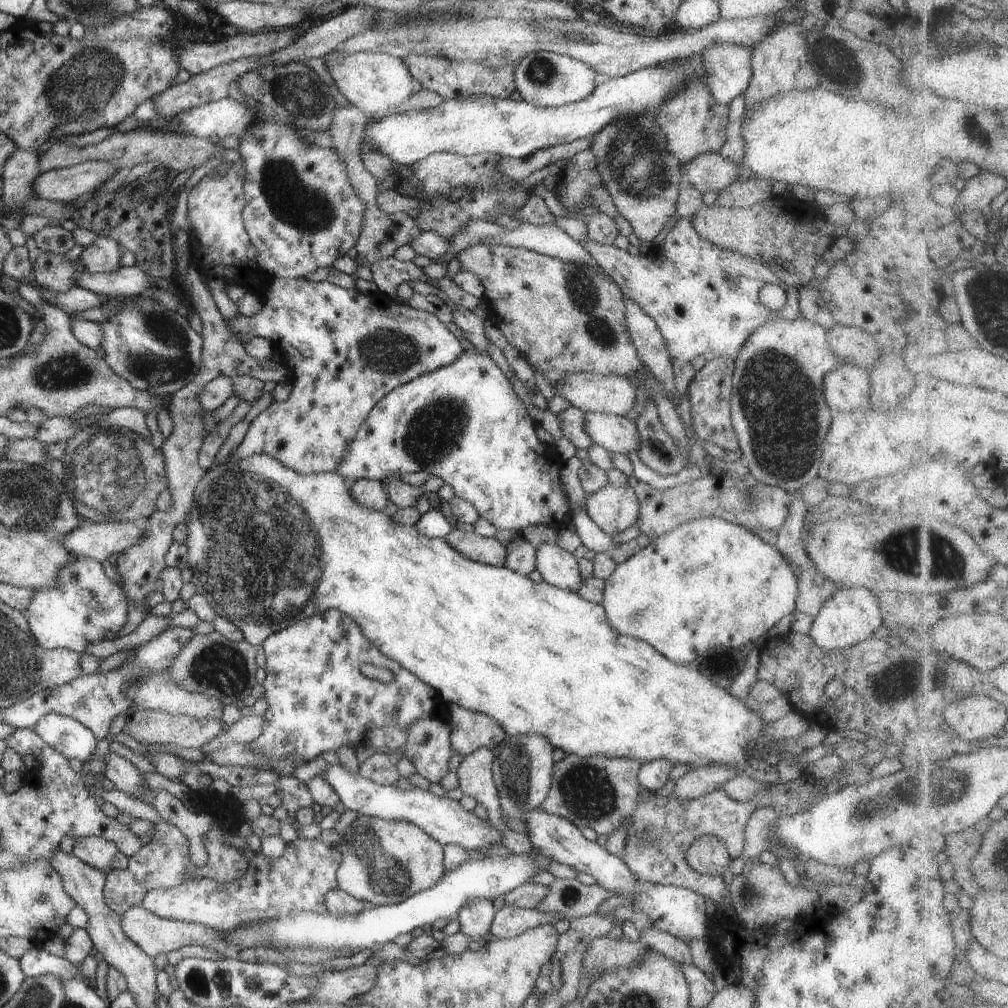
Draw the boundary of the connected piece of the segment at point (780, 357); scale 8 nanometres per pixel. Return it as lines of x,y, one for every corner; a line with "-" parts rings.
799,317
795,320
769,319
765,324
762,324
757,330
752,332
748,341
740,350
739,358
734,362
731,420
739,441
739,451
742,453
744,462
746,462
750,473
756,481
762,482
770,487
779,487
788,492
796,493
804,486
807,486
814,478
818,477
823,452
822,446
830,431
830,424
832,424
832,412
830,412
830,408
828,408
828,412
822,412
822,398
824,398
824,394
822,394
823,380
828,372
838,368
842,364
842,360
830,349
826,330
817,323

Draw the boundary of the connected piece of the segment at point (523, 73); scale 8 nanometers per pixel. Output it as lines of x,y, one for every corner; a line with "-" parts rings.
535,51
522,57
517,67
516,91
531,104
538,107
558,107
568,105
592,95
596,87
596,75
588,64
577,59
552,53
551,51

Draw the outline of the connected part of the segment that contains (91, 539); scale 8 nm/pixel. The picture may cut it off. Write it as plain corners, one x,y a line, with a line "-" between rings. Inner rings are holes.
84,520
78,529
61,539
65,550
78,557
102,563
111,555
120,555
141,542
147,534
142,522

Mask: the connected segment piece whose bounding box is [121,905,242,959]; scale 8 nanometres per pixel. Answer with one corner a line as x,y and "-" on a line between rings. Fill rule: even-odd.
132,906
124,915
121,916
122,931
138,944
148,956
155,958
159,954
167,954
185,945
197,945
206,948
213,948
224,954
226,957
237,959
238,953
242,950
239,947
226,945
219,936
220,930
214,930
205,925
195,923
184,923
171,919
156,917
148,913
143,907

